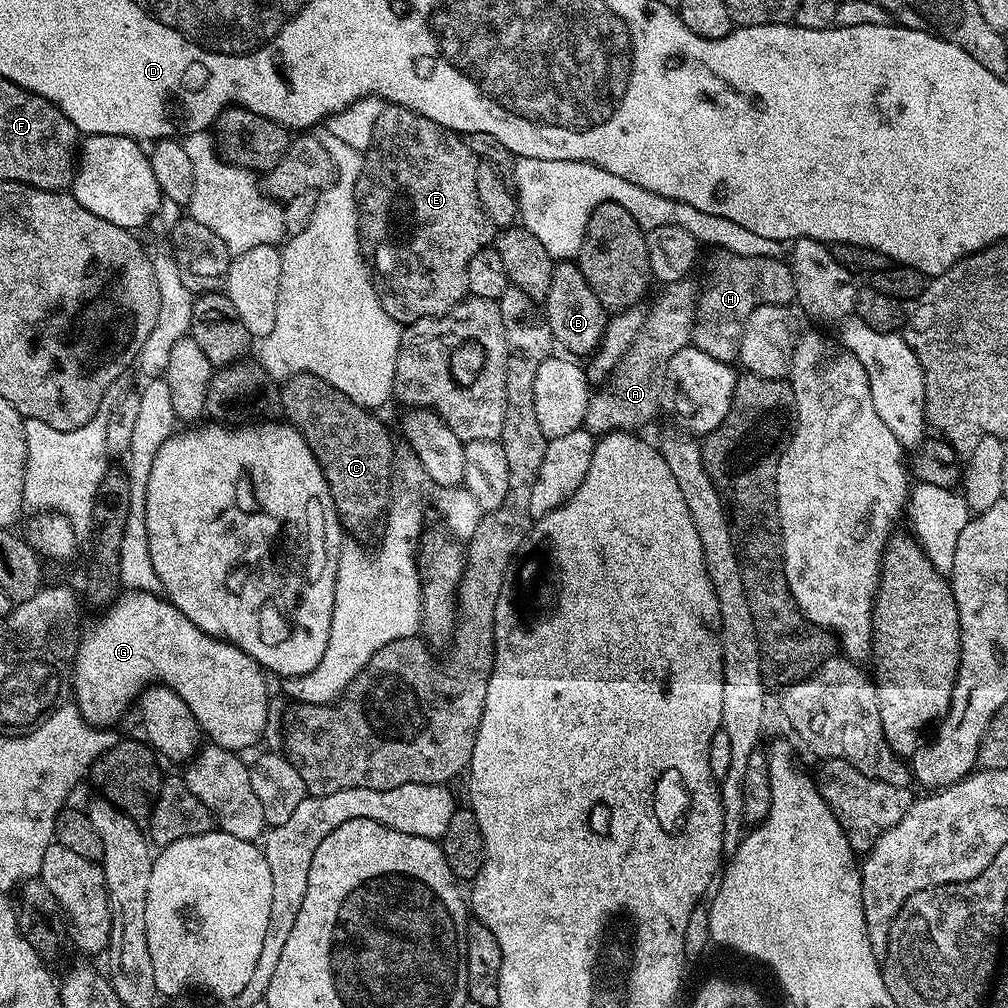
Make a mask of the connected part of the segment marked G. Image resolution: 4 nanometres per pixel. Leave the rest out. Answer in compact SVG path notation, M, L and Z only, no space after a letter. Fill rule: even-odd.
M121 591L107 605L106 611L108 613L104 618L83 629L76 646L76 660L72 664L71 695L85 721L97 727L112 726L131 704L133 707L137 703L144 688L156 681L175 690L186 702L186 706L190 706L190 714L194 714L201 733L211 743L244 754L247 748L254 747L263 738L268 728L269 677L258 661L250 658L250 654L229 640L219 640L216 636L206 634L194 626L194 622L190 622L182 610L153 592Z

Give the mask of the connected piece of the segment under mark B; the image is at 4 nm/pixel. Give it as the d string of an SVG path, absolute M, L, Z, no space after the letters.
M571 260L553 263L550 294L546 294L542 302L542 311L544 317L548 319L553 341L559 347L561 344L565 348L563 349L565 353L576 358L591 357L600 347L600 339L604 337L604 327L610 319L602 302L598 302L597 296L594 295L594 290L590 290L590 282L586 282L579 263Z

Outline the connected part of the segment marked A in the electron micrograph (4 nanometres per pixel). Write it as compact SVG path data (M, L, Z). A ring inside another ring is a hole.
M685 278L663 285L659 290L660 301L652 309L647 309L638 338L634 338L610 374L609 380L612 381L608 389L605 392L593 391L589 395L583 427L597 438L607 432L635 433L643 424L650 423L660 408L660 391L666 388L670 358L674 358L678 350L689 347L696 317L698 284L696 288L692 278Z

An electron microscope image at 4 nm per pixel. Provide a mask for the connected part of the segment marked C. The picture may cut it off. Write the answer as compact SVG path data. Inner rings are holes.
M314 374L290 376L279 385L279 407L284 408L287 423L293 424L306 438L314 458L322 466L322 474L330 486L334 506L340 515L340 523L352 532L364 532L385 519L392 489L392 436L388 428L379 420L375 411L356 404L344 392L339 392L333 384Z

